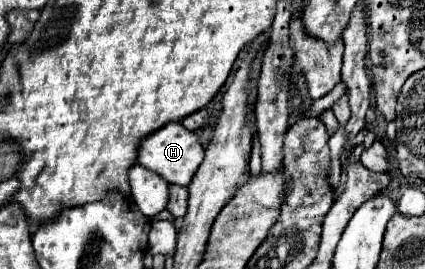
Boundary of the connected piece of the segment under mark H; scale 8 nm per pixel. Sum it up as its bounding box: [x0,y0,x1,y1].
[138,121,204,185]

